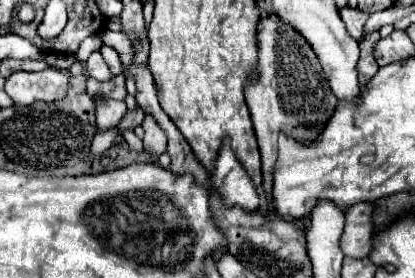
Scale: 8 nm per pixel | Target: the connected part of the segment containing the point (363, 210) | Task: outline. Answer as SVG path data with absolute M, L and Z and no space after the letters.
M371 202L357 204L347 210L345 214L345 228L339 238L339 246L345 256L351 258L367 258L373 250L373 236L375 236L375 224L373 214L375 206Z

